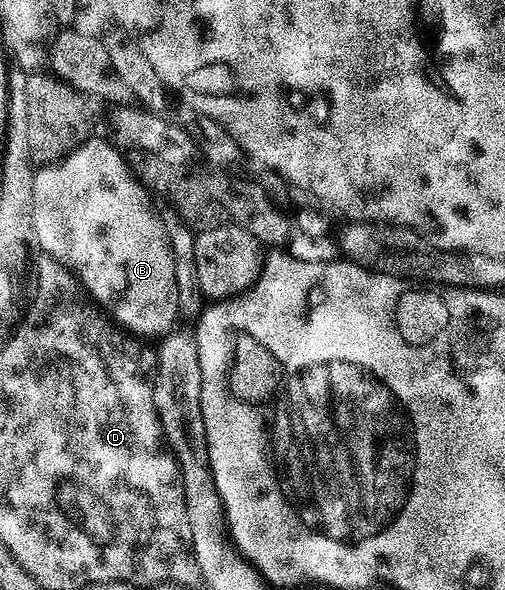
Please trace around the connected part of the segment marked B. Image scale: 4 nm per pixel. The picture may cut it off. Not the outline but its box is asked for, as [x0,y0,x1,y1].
[30,137,179,340]

